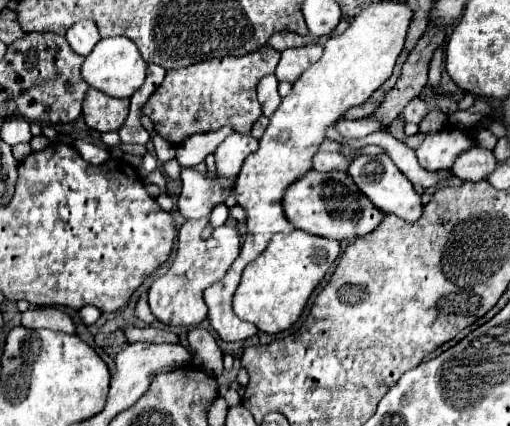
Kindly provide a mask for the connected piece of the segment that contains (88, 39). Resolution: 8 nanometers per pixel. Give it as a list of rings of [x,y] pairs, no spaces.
[[[90,19],[74,23],[66,31],[66,41],[78,55],[88,55],[92,51],[92,47],[100,41],[100,33],[96,29],[96,23]]]

